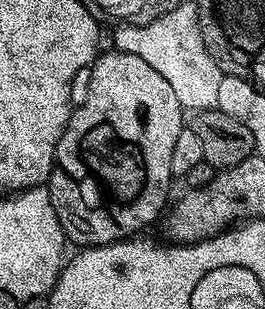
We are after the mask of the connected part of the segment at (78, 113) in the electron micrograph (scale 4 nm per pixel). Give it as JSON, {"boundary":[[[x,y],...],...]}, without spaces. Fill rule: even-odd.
{"boundary":[[[118,48],[111,52],[101,52],[91,66],[84,102],[72,110],[56,148],[52,176],[46,182],[64,236],[76,247],[109,245],[112,241],[131,238],[165,212],[169,204],[168,188],[174,184],[170,154],[174,152],[178,135],[186,127],[186,110],[178,95],[174,95],[170,83],[166,83],[150,63],[138,59],[138,55],[130,55]]]}

